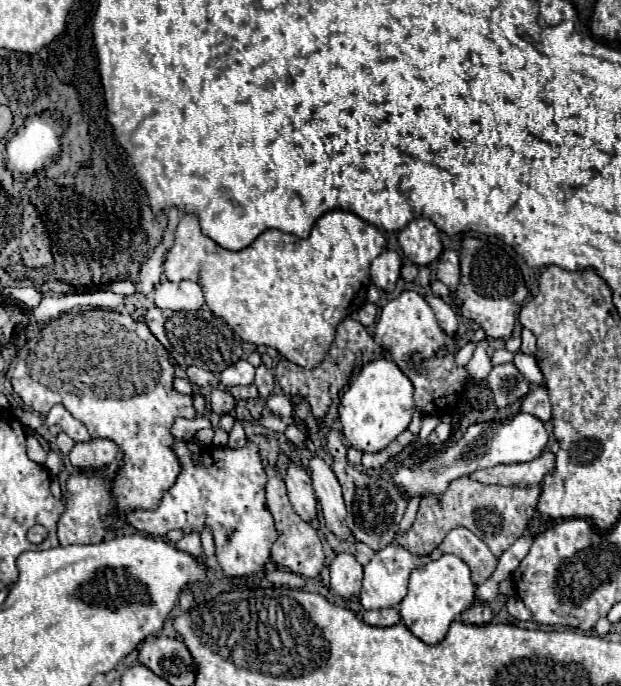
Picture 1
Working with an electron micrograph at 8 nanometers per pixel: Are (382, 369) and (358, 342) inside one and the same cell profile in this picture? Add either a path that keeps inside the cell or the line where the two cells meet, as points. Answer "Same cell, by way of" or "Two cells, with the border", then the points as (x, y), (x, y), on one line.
Two cells, with the border (358, 369), (361, 365), (367, 364), (368, 362), (378, 359), (379, 357), (384, 355)

